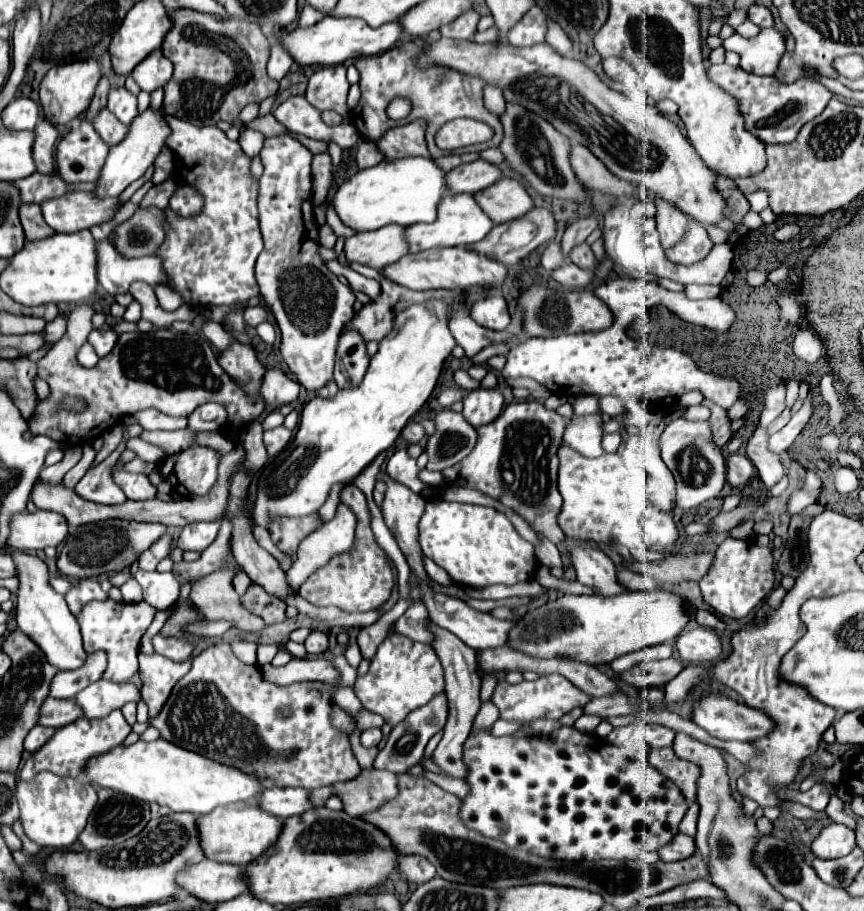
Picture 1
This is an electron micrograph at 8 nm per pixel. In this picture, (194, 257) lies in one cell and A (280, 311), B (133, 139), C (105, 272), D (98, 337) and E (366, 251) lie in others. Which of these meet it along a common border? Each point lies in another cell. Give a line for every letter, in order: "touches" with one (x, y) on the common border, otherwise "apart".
A: touches (261, 237)
B: touches (170, 129)
C: touches (162, 266)
D: apart
E: apart

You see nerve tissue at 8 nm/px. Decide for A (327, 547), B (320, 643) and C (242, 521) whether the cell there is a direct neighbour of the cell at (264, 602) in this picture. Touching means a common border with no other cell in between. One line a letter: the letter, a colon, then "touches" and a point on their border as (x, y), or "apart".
A: apart
B: apart
C: touches (265, 590)

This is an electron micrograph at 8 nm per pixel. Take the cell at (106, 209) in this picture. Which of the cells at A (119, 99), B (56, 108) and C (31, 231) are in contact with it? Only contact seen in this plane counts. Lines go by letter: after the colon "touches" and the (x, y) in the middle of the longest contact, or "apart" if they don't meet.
A: apart
B: apart
C: touches (45, 220)

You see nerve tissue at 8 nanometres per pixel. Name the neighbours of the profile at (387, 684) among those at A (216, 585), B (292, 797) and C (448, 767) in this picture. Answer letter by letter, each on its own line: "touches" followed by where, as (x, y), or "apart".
A: apart
B: apart
C: touches (441, 665)

